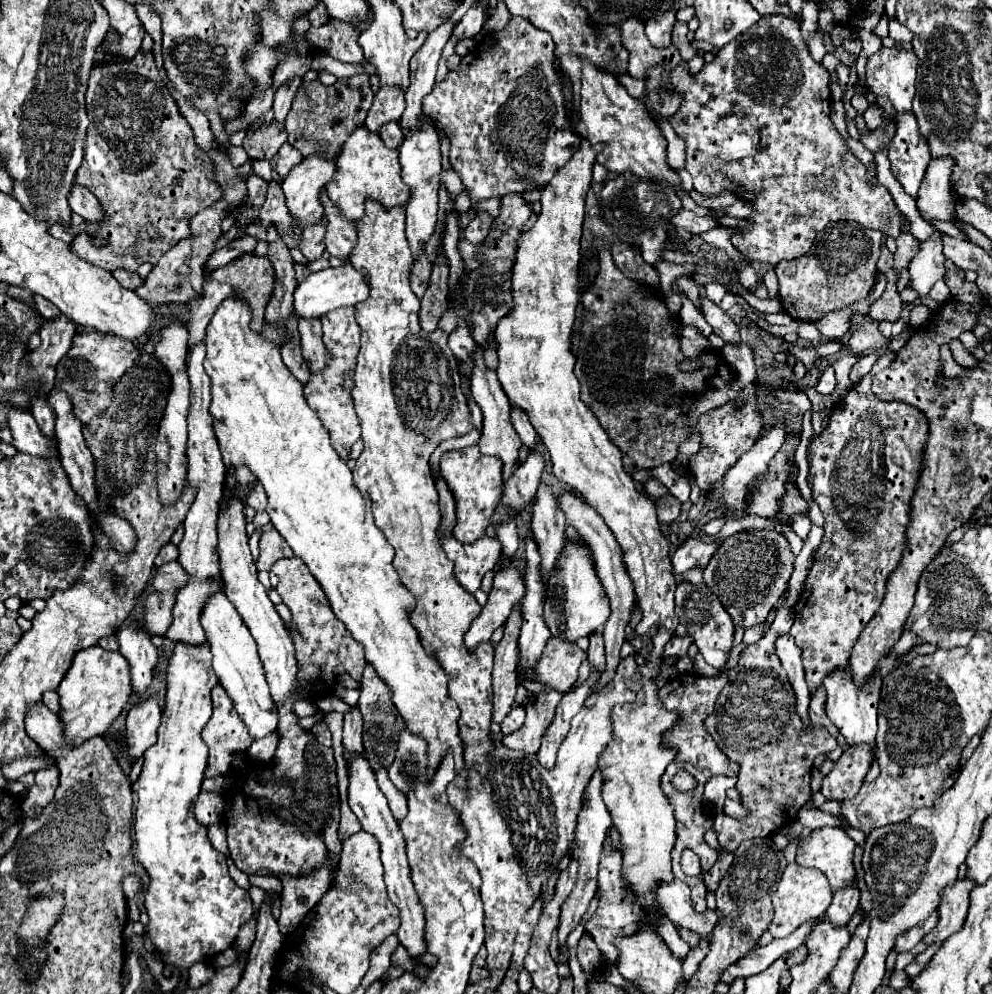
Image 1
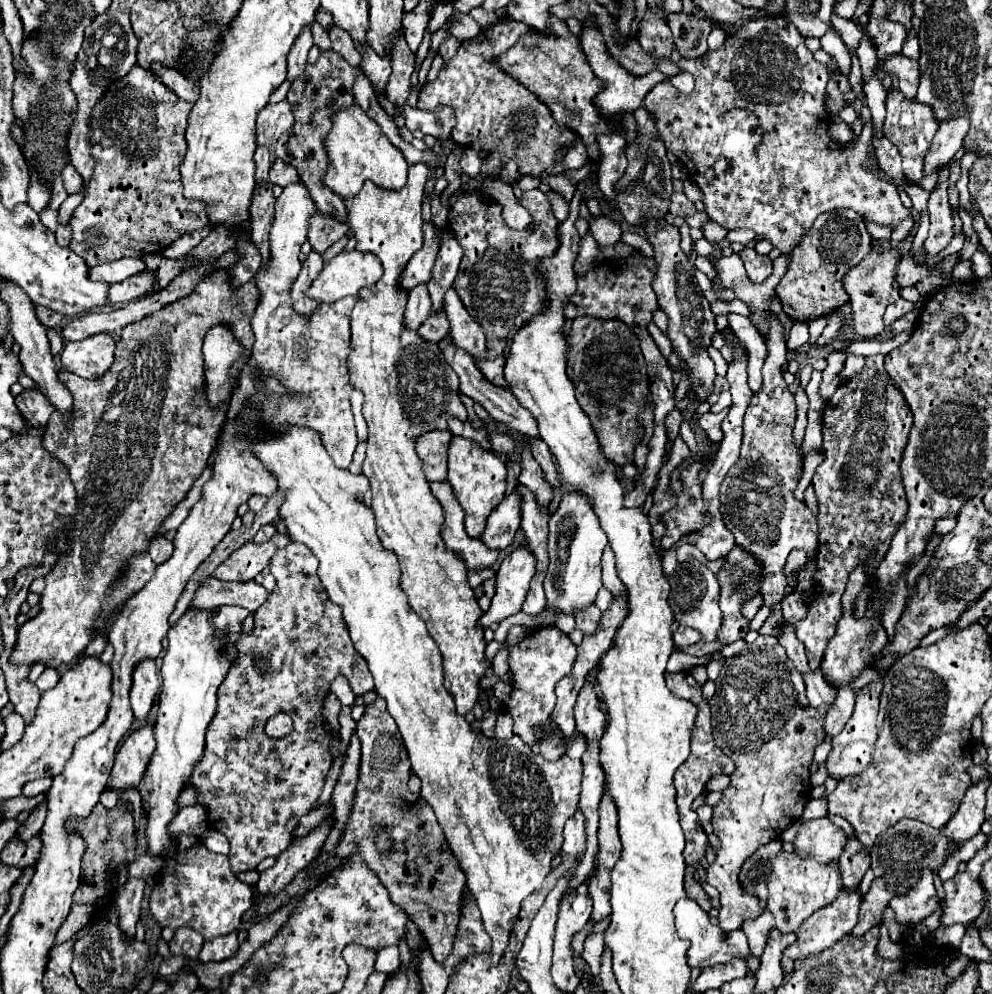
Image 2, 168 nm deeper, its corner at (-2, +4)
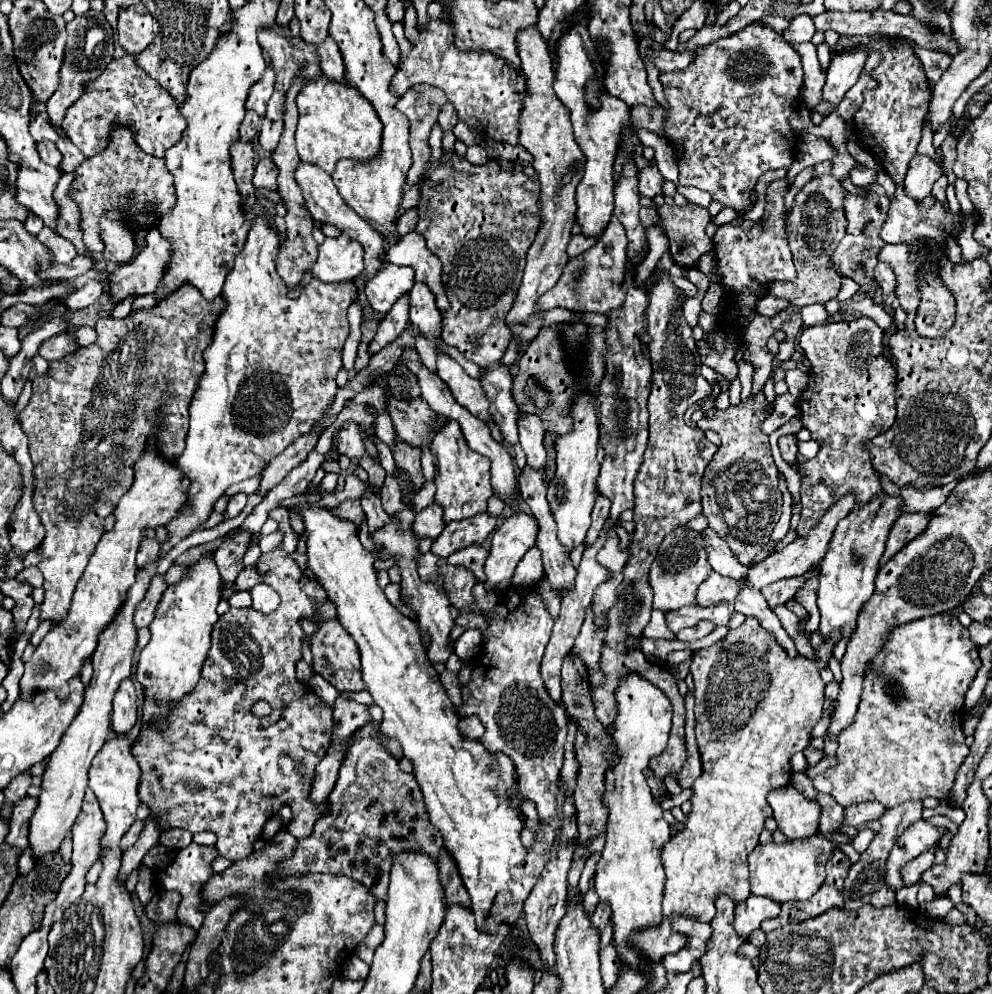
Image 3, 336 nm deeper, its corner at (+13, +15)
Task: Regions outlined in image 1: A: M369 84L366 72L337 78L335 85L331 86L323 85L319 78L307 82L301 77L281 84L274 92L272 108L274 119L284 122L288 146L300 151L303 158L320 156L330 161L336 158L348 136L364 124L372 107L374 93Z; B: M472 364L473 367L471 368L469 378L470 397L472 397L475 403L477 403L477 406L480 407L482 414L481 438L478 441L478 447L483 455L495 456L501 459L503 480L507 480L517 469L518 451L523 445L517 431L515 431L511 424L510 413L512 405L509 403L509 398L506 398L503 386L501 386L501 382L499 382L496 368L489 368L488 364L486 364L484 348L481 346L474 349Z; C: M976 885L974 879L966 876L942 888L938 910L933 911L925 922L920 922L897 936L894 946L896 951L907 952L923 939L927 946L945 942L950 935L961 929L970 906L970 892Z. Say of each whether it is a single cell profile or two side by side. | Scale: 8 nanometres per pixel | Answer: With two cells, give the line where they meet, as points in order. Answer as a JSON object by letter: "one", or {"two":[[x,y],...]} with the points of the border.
{"A":{"two":[[303,79],[292,97],[290,109],[286,113],[284,121]]},"B":"one","C":{"two":[[938,910],[938,921],[924,938]]}}

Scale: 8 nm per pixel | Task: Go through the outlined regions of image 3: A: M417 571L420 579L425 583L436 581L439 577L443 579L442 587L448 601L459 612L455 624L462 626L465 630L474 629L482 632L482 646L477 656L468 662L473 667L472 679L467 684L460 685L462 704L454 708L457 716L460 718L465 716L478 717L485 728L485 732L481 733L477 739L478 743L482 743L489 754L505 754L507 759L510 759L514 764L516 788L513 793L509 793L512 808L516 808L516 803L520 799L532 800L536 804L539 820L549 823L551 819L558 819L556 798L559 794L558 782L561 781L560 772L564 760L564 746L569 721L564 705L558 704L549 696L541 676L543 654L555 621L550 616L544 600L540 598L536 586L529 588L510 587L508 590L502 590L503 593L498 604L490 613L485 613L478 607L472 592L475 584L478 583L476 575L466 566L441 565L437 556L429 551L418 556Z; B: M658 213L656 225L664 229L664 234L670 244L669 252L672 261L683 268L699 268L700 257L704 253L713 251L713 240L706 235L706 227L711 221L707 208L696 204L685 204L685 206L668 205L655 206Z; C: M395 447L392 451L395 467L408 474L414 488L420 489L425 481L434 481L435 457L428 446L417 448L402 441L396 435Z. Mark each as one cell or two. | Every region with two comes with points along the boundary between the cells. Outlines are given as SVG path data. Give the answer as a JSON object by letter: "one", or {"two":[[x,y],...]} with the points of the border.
{"A":"one","B":"one","C":{"two":[[421,448],[420,466],[425,480]]}}

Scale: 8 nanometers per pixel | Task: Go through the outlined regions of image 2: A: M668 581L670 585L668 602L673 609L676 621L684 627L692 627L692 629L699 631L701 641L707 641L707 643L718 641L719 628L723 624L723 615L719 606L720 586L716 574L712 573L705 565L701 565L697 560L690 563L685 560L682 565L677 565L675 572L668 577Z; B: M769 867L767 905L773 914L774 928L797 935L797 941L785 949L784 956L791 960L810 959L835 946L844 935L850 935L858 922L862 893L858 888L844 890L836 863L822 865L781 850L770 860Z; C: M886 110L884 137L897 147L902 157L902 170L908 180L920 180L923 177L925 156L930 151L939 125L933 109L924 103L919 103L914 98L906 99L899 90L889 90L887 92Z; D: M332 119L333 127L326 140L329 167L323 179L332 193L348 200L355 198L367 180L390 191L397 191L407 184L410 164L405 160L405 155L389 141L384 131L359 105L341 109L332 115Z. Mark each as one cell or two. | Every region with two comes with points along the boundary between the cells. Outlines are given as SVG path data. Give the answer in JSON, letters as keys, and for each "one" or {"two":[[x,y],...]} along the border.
{"A":"one","B":{"two":[[843,890],[833,902],[816,910],[796,932]]},"C":"one","D":"one"}

